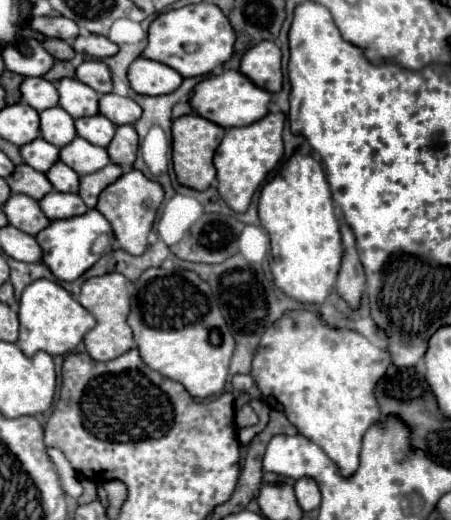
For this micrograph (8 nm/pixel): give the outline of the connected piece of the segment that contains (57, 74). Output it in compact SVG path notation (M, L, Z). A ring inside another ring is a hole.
M56 61L52 65L52 71L48 71L48 75L44 75L44 79L56 83L60 81L62 77L74 77L74 67L70 61Z

